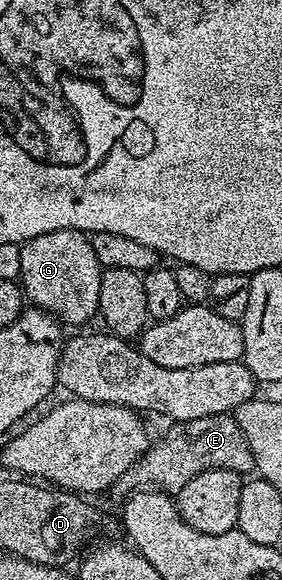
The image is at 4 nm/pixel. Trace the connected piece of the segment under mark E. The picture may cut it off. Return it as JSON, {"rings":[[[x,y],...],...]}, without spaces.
{"rings":[[[235,414],[198,417],[198,421],[172,423],[169,431],[160,440],[153,442],[133,467],[115,483],[114,491],[127,497],[144,488],[165,493],[178,493],[198,473],[214,469],[230,469],[242,477],[257,470],[250,445],[238,425]]]}

